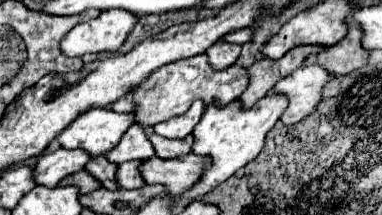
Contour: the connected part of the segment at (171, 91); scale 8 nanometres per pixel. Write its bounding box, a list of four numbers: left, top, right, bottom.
[132,55,248,129]

